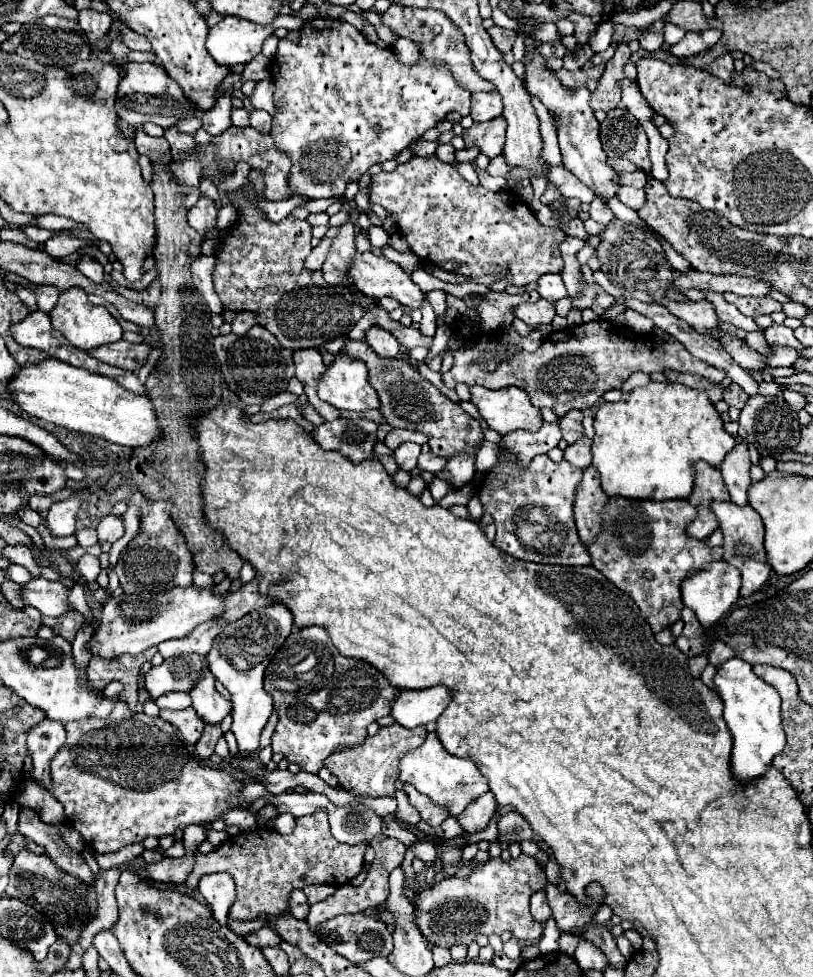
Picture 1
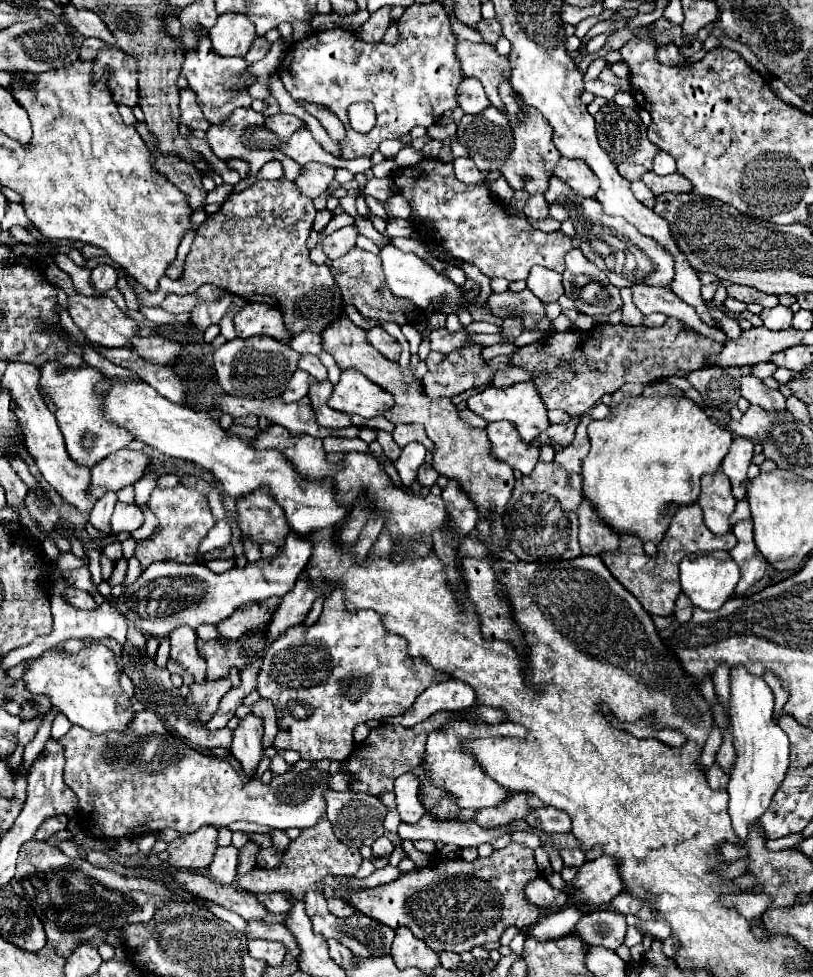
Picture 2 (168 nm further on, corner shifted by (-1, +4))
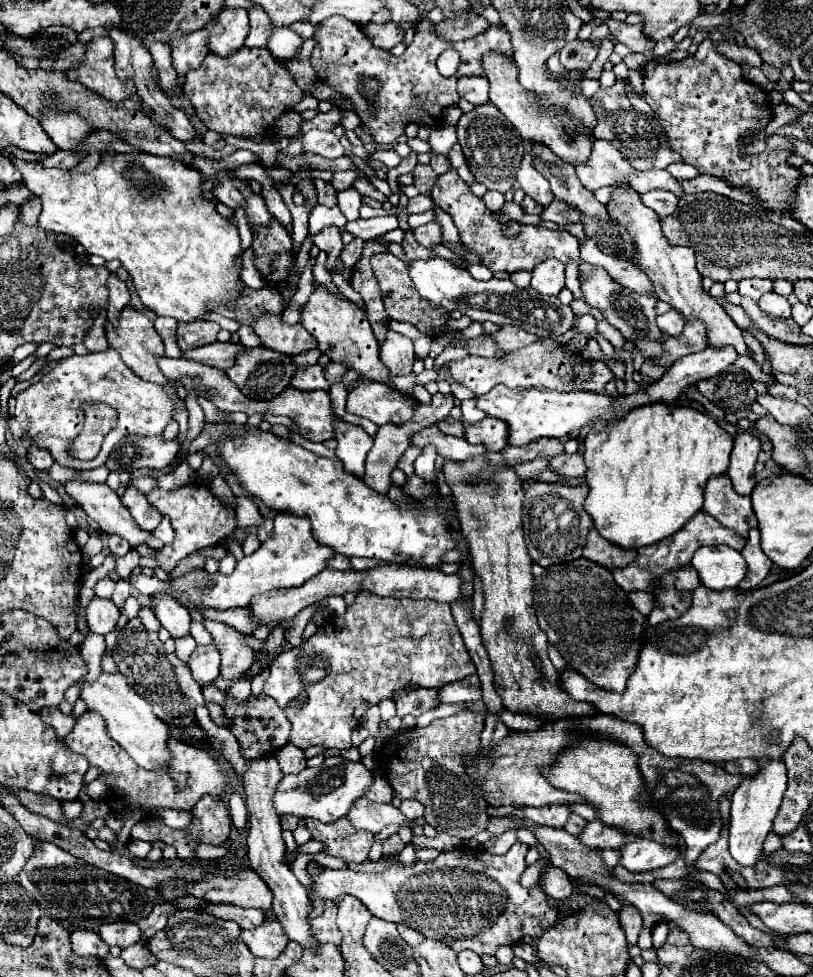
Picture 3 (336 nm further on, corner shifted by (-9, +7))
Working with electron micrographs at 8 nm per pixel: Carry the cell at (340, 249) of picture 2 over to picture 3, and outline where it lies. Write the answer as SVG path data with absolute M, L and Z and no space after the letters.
M385 216L385 218L357 218L353 222L345 224L345 230L353 236L353 238L361 238L361 240L371 240L377 236L387 234L389 230L399 228L399 220L395 216Z

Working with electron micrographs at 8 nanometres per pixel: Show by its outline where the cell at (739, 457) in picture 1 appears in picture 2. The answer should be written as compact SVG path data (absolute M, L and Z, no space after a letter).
M737 437L733 439L733 445L721 463L723 473L731 481L735 499L741 499L747 493L747 469L751 457L753 457L753 443L745 437Z

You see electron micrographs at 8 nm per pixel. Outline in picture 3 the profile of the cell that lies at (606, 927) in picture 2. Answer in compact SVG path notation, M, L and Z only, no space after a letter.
M623 904L621 912L619 912L619 922L621 922L621 928L625 930L627 942L635 944L637 936L639 936L639 930L641 930L641 914L639 914L639 910L635 906Z

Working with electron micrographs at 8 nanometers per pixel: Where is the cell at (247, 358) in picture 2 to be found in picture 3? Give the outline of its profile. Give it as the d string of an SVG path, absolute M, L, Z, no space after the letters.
M257 346L257 348L239 350L235 364L231 368L227 368L225 372L239 386L239 390L245 396L255 398L255 400L265 400L265 398L273 398L273 396L281 394L283 388L291 384L291 378L295 374L295 362L293 362L293 356L275 352L265 346Z

